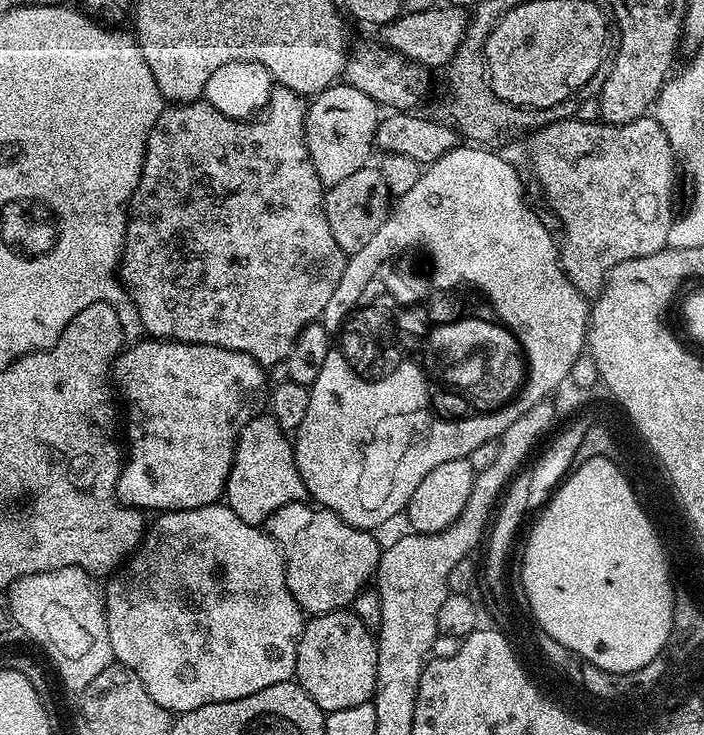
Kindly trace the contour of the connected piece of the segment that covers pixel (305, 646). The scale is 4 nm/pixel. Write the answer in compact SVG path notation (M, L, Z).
M341 610L339 612L321 612L313 615L311 619L305 623L304 632L300 636L298 642L298 654L296 655L296 675L295 683L306 690L306 694L310 694L310 698L324 713L337 712L338 710L346 710L350 706L358 706L359 704L369 703L376 695L376 675L378 674L378 650L376 648L377 637L374 635L373 629L368 628L362 618L358 618L356 613L351 610Z

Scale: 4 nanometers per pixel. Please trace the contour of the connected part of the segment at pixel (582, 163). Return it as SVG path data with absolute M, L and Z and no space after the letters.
M649 114L625 124L569 118L536 129L527 140L532 172L544 187L544 196L564 231L564 244L562 240L558 248L560 264L585 298L599 296L608 276L622 262L646 258L668 247L667 235L674 223L672 182L676 172L678 174L678 156L655 115Z

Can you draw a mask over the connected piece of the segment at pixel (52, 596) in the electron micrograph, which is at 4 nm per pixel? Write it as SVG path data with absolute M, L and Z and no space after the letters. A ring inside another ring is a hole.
M63 568L23 576L7 593L8 605L21 633L44 647L57 674L73 694L83 692L98 674L102 674L102 670L114 662L104 594L96 580L93 573L80 568Z

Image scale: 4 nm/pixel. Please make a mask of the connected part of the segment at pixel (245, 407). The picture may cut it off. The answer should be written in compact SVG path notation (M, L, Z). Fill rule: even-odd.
M155 338L129 343L116 357L111 375L119 395L121 392L128 403L126 459L116 483L116 497L120 502L152 514L194 510L217 503L228 486L238 438L269 395L270 380L264 377L264 372L250 354L238 350Z

